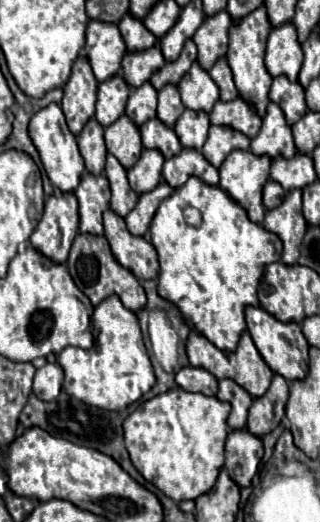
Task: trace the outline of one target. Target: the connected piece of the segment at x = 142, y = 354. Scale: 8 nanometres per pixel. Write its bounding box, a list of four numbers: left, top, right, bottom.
[58,294,156,410]

